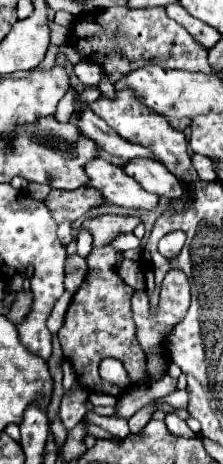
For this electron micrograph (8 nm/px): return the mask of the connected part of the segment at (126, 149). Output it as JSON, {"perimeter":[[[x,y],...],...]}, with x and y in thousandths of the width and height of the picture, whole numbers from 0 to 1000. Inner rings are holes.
{"perimeter":[[[359,220],[359,233],[368,237],[359,237],[350,263],[341,263],[341,272],[359,276],[359,293],[413,302],[439,315],[439,323],[502,332],[502,336],[538,336],[556,345],[610,341],[610,336],[691,341],[682,328],[655,323],[646,315],[592,310],[592,306],[538,297],[520,284],[502,284],[502,276],[484,276],[484,267],[404,237],[395,220]]]}

